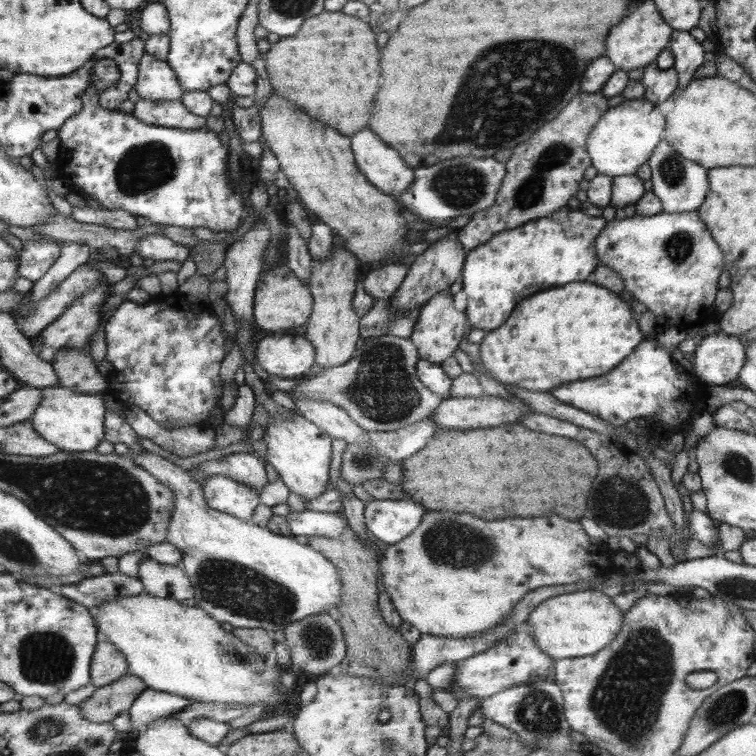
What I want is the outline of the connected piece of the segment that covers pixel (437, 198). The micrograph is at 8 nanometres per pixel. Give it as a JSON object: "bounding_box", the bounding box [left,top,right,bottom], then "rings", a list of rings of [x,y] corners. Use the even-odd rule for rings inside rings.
{"bounding_box":[398,156,508,227],"rings":[[[456,156],[416,169],[413,186],[398,197],[405,208],[434,227],[444,227],[458,216],[474,215],[493,207],[508,172],[507,165],[492,156]]]}

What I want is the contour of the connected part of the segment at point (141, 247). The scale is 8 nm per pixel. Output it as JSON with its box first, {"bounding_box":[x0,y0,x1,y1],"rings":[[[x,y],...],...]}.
{"bounding_box":[134,233,190,264],"rings":[[[152,233],[146,238],[138,239],[134,252],[138,252],[144,259],[178,261],[180,264],[190,256],[190,248],[178,244],[160,233]]]}

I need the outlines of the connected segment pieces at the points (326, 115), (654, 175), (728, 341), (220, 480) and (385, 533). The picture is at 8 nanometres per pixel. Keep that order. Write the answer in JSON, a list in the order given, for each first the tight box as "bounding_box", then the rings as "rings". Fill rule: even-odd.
[{"bounding_box":[263,11,382,136],"rings":[[[323,11],[306,19],[306,28],[298,36],[280,38],[280,42],[271,44],[263,58],[274,93],[294,100],[316,120],[350,136],[368,124],[372,98],[378,92],[372,88],[378,88],[382,76],[378,54],[376,34],[364,20],[341,11]]]},{"bounding_box":[648,138,708,213],"rings":[[[664,138],[658,143],[648,163],[651,168],[649,179],[652,181],[652,192],[661,200],[664,213],[698,212],[701,209],[701,204],[708,198],[708,178],[704,165],[682,158]]]},{"bounding_box":[692,331,748,385],"rings":[[[719,331],[697,341],[692,359],[693,372],[702,383],[726,385],[740,378],[748,349],[737,336]]]},{"bounding_box":[203,475,261,522],"rings":[[[215,475],[203,485],[210,507],[250,522],[254,509],[261,503],[259,492],[233,478]]]},{"bounding_box":[364,497,424,545],"rings":[[[410,497],[365,503],[364,522],[368,532],[388,545],[408,538],[424,518],[424,508]]]}]

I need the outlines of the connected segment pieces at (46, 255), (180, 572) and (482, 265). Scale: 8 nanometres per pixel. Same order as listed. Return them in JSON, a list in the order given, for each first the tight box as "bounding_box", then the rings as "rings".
[{"bounding_box":[20,241,61,282],"rings":[[[48,241],[22,242],[20,274],[36,282],[61,256],[61,245]]]},{"bounding_box":[138,556,197,601],"rings":[[[146,556],[138,570],[144,593],[177,601],[193,600],[197,594],[196,586],[181,565],[160,564]]]},{"bounding_box":[461,205,606,332],"rings":[[[567,205],[549,217],[498,233],[488,243],[468,251],[461,270],[461,289],[466,294],[470,324],[486,332],[496,330],[520,300],[546,288],[588,281],[598,266],[596,242],[606,223],[602,216],[590,216]]]}]

